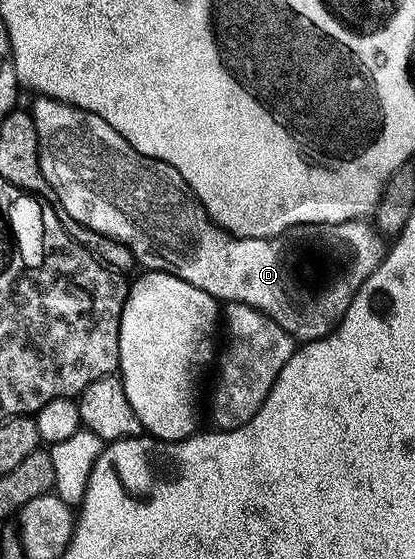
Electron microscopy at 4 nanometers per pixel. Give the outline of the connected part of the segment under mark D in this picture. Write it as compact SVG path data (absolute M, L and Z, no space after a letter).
M39 95L34 99L36 101L32 103L31 109L29 108L29 116L35 122L35 134L39 144L39 170L45 179L48 190L52 194L55 192L55 197L59 200L60 207L64 209L62 212L66 216L74 219L80 227L90 231L92 234L99 237L109 237L113 241L120 241L135 256L136 262L140 266L143 265L142 268L144 270L172 273L174 277L180 277L185 283L193 283L193 287L201 287L201 291L213 295L216 301L220 303L248 305L265 315L269 315L278 325L285 327L287 334L294 337L296 342L316 341L318 337L323 337L325 334L335 330L335 326L339 324L339 321L345 315L349 303L353 303L361 283L365 283L365 279L369 279L369 275L373 275L373 271L381 263L385 252L385 241L374 224L367 219L356 219L354 221L346 221L345 223L333 223L332 225L329 223L294 225L292 229L286 229L278 237L234 237L231 233L212 224L207 214L204 213L203 206L195 200L194 196L189 192L186 183L181 179L181 175L169 163L158 161L157 159L149 159L145 155L141 155L117 131L113 131L113 127L109 127L109 123L105 123L105 119L101 119L97 115L86 113L83 109L55 101L52 97Z

